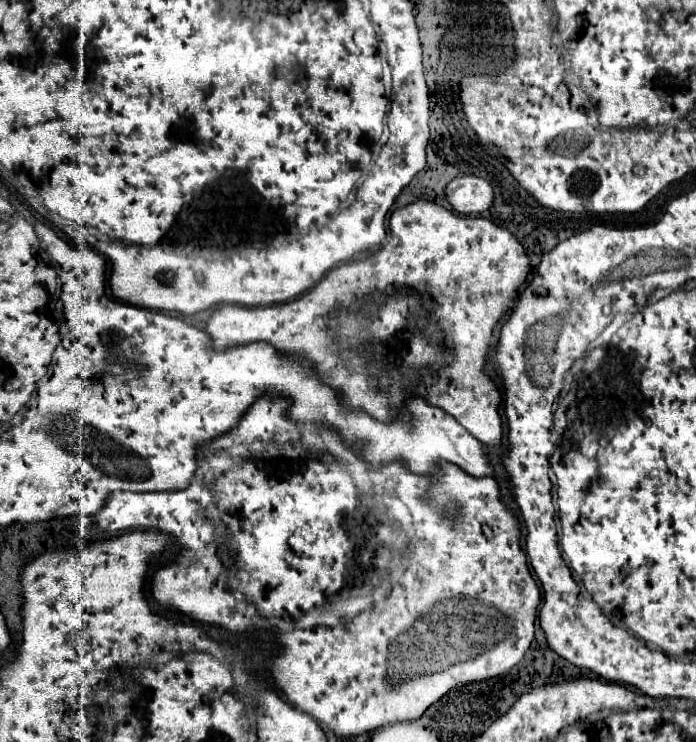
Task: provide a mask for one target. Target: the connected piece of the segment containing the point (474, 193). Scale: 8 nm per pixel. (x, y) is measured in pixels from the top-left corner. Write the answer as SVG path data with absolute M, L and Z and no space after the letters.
M460 176L446 186L452 208L460 214L480 214L494 202L494 190L488 180L478 176Z

